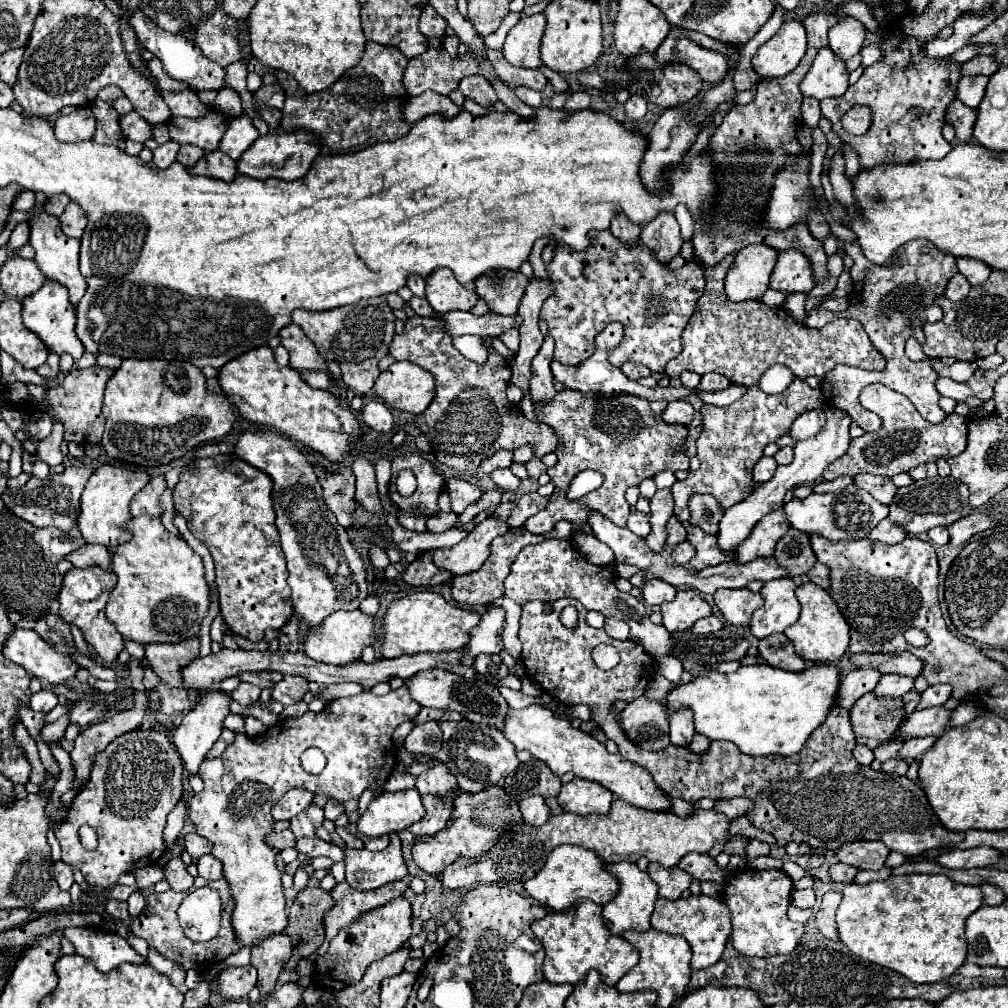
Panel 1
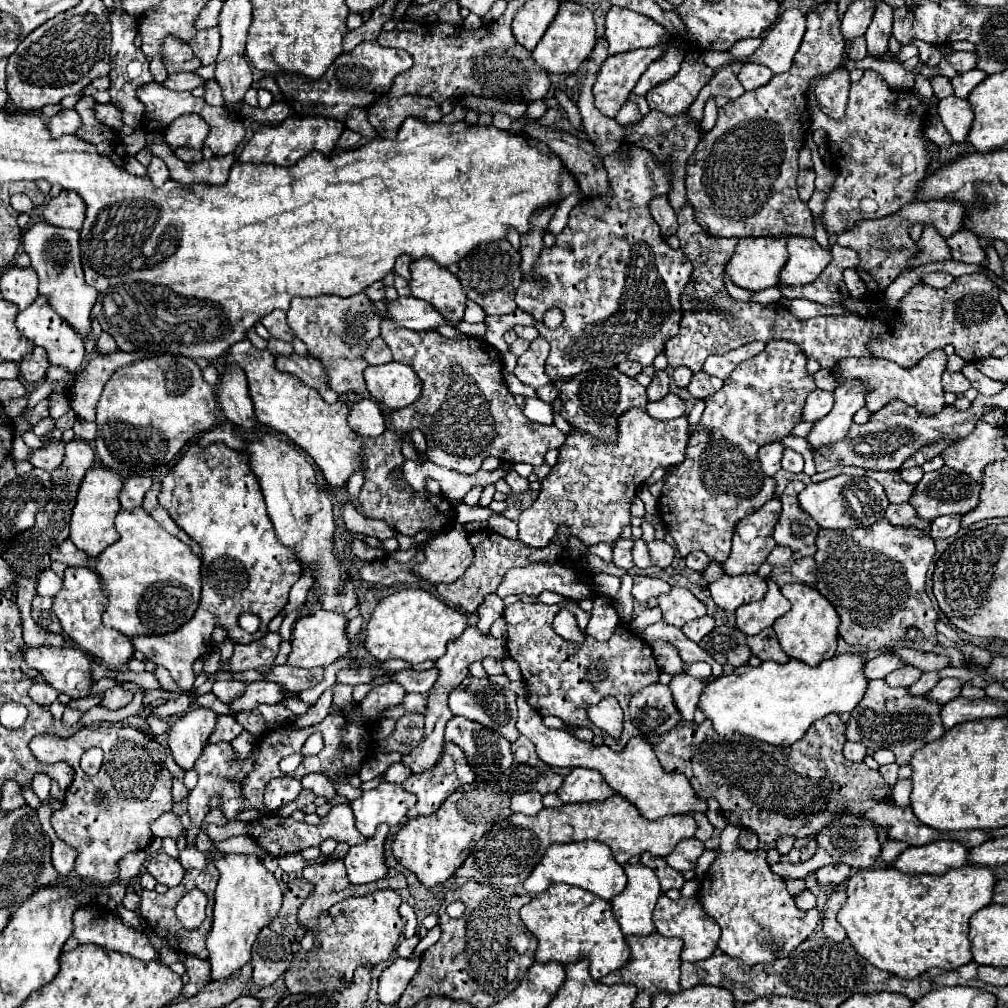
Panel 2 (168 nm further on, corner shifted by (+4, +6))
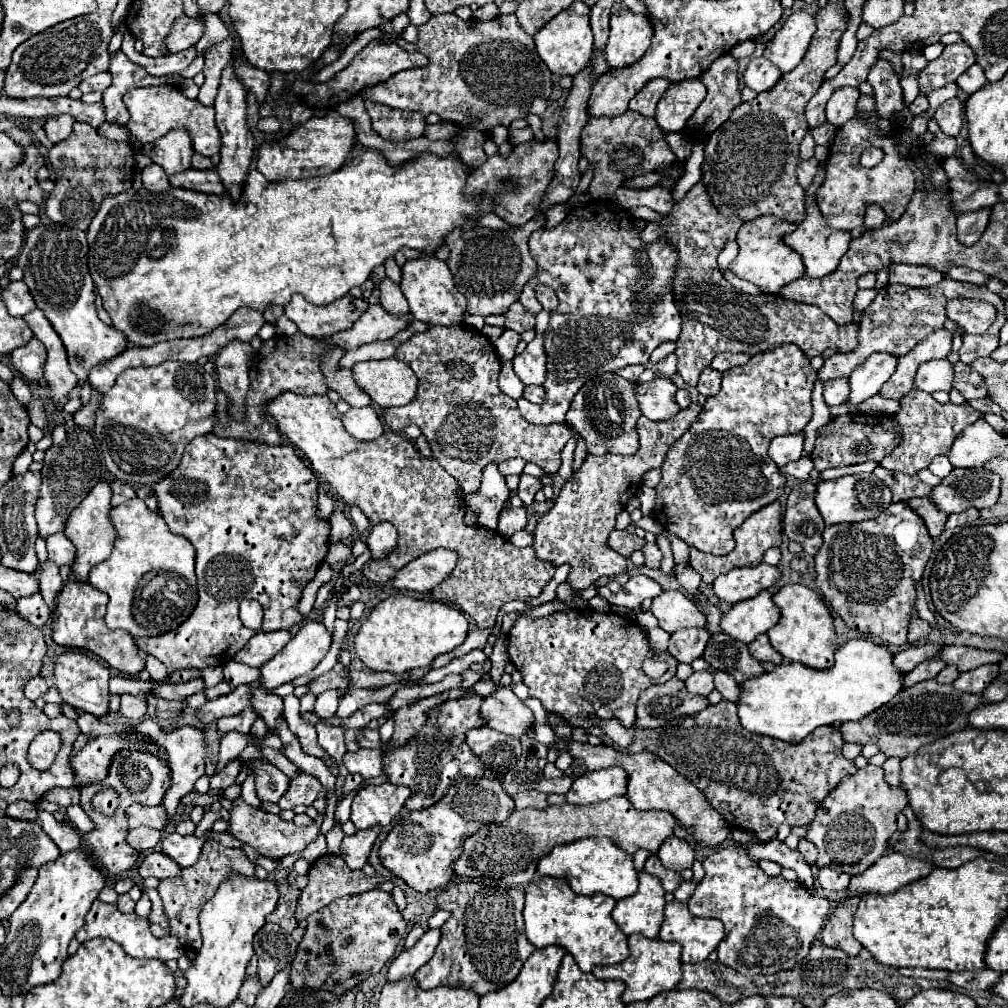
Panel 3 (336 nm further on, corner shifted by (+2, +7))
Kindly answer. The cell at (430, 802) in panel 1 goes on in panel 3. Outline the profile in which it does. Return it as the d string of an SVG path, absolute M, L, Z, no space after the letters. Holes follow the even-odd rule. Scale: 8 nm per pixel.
M474 691L464 693L458 699L448 699L442 705L436 705L428 711L428 721L416 737L410 737L404 745L388 749L382 757L384 773L390 783L406 785L412 795L406 801L406 809L426 809L440 801L446 795L448 785L458 777L482 777L484 765L482 761L468 749L466 731L474 727L484 727L484 719L480 717L480 701L482 697Z

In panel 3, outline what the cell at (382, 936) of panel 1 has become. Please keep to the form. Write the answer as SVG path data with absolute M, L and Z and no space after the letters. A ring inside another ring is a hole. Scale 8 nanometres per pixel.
M380 889L362 895L342 897L328 907L306 917L308 927L292 961L292 987L326 989L334 995L344 995L348 989L360 985L370 975L378 973L384 963L394 957L394 951L406 931L406 921L398 911L390 893Z

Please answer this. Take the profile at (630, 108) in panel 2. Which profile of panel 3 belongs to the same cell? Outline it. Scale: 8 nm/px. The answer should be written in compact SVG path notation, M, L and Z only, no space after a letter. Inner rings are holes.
M626 111L618 117L590 117L580 135L580 151L594 167L594 179L590 183L590 195L594 199L610 197L620 187L624 179L632 179L638 175L646 175L668 167L676 161L676 155L670 151L662 131L658 129L654 119L646 119L640 113ZM624 169L624 175L622 175Z

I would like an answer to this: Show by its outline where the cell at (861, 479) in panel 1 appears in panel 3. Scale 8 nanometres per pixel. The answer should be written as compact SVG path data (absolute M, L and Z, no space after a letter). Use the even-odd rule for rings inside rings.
M876 467L874 475L892 491L892 501L906 501L912 497L928 497L932 493L932 487L922 483L916 475L904 475L896 471L888 471L884 467Z

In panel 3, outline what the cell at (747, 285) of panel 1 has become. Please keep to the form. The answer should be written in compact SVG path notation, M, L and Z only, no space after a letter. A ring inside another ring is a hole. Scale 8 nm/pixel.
M772 215L758 217L758 221L742 223L736 237L740 245L740 253L732 261L730 271L760 287L762 293L772 293L772 295L778 293L784 285L804 277L804 263L800 261L800 255L784 243L784 235L792 233L794 229L796 229L796 223L780 221L778 217L772 217Z

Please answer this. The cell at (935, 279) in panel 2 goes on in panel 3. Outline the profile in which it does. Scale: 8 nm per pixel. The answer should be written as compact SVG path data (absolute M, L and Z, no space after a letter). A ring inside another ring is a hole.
M890 265L888 285L906 285L906 287L930 287L944 279L944 275L936 269L918 267L918 265Z

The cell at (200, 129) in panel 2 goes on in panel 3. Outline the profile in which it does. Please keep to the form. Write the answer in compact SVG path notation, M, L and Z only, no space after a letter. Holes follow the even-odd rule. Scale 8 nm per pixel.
M174 129L168 135L164 135L162 139L144 145L142 153L148 155L152 159L152 163L160 165L166 171L166 175L174 175L174 173L180 173L190 167L194 149L192 149L188 131Z

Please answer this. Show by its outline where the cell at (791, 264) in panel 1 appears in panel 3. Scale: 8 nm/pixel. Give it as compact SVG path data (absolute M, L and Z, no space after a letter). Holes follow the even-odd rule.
M820 165L812 184L806 189L806 219L798 225L798 229L794 233L790 233L784 239L788 247L792 247L794 251L798 251L802 255L802 261L806 265L806 275L808 277L830 275L838 267L840 257L848 251L848 245L852 241L850 231L848 233L840 233L840 229L828 229L828 225L824 225L824 217L820 217L820 209L818 209L818 203L816 203L816 189L822 185L825 177L824 165Z

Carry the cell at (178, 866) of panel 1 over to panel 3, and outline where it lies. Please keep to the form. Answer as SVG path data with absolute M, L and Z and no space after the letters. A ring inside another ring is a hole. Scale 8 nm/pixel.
M152 851L146 855L146 859L142 861L138 873L142 879L146 877L156 877L156 879L166 879L166 877L174 877L178 875L182 869L180 865L176 865L176 861L172 861L168 855L160 853L160 851Z

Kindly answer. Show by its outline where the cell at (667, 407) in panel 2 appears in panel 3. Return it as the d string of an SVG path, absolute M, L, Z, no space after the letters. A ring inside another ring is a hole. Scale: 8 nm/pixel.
M656 377L650 383L636 385L636 401L644 417L652 421L664 421L674 417L680 409L674 401L676 385L666 377Z

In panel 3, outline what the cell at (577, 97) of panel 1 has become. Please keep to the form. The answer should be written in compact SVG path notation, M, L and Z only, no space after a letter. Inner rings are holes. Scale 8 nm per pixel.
M508 129L508 141L512 145L518 145L518 143L524 143L524 141L530 141L530 139L532 139L530 129Z

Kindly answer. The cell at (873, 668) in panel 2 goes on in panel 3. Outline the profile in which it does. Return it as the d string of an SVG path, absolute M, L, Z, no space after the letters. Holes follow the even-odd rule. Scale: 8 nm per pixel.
M928 643L928 645L922 645L922 647L904 649L904 651L900 651L900 653L894 655L894 665L896 665L900 671L908 673L908 671L912 671L918 663L936 657L936 655L942 651L942 647L944 647L944 645L932 645L932 643Z

